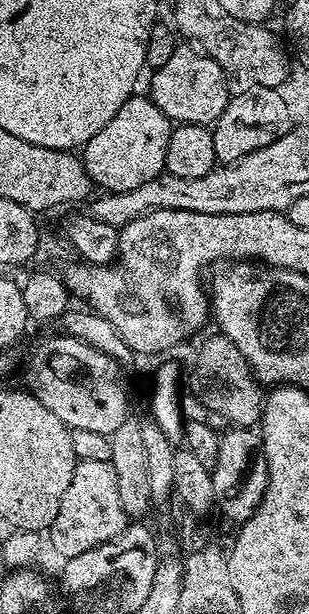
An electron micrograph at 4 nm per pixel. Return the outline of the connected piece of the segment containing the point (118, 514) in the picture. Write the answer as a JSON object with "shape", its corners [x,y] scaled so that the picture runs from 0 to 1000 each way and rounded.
{"shape":[[[256,751],[233,767],[233,787],[194,813],[194,832],[162,853],[162,888],[201,910],[272,904],[324,884],[350,884],[408,863],[414,844],[401,826],[388,826],[388,806],[375,795],[375,767],[353,751]]]}

